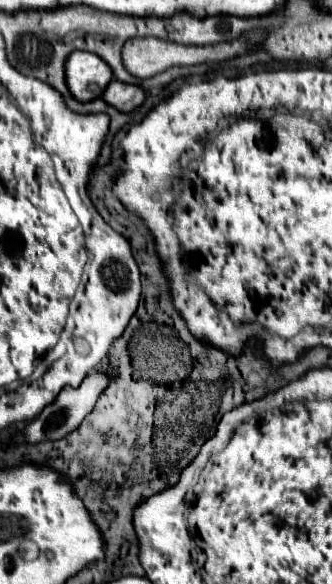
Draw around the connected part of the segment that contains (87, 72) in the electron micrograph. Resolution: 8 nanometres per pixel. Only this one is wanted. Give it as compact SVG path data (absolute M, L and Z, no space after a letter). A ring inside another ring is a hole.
M72 51L66 59L66 85L68 91L80 101L92 101L102 95L106 83L112 81L110 67L94 53Z

